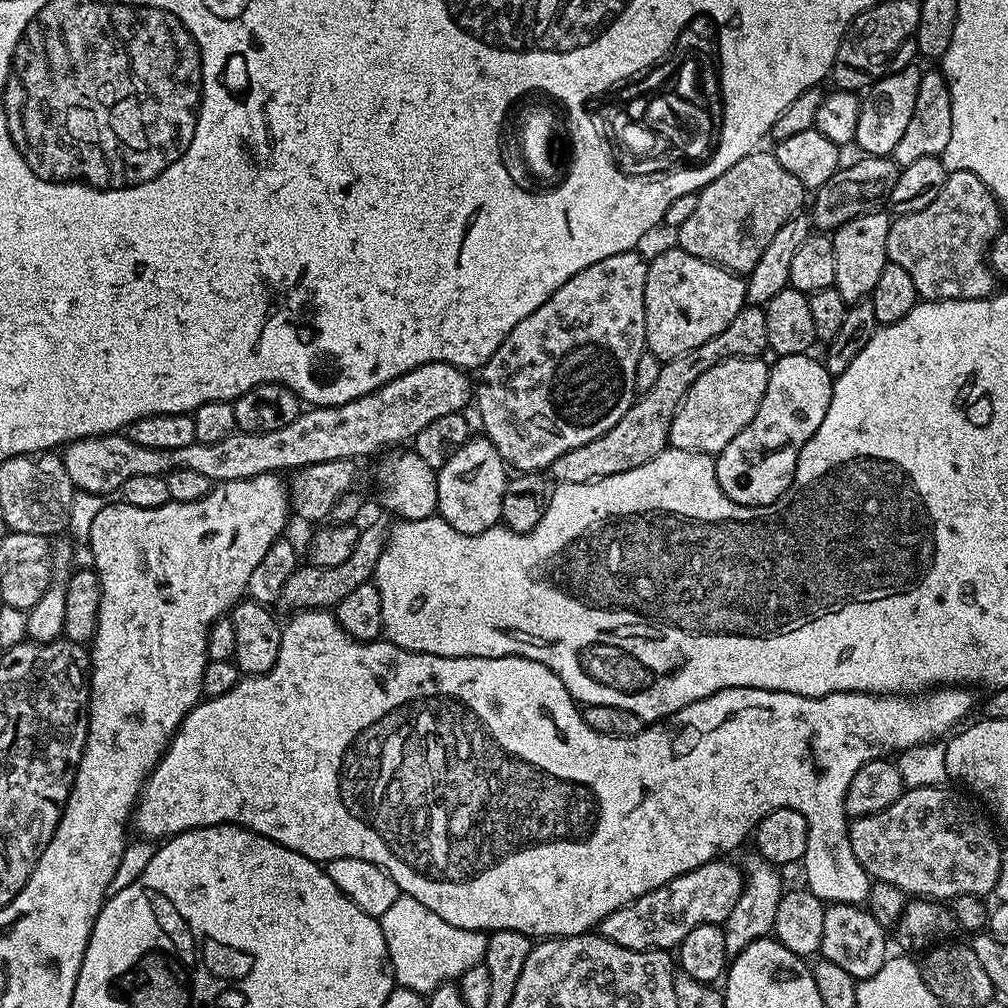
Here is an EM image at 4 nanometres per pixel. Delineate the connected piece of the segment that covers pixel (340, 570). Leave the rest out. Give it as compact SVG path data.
M372 524L367 529L361 531L358 542L346 558L346 562L341 562L339 566L318 566L309 563L305 566L299 566L286 579L285 585L282 586L279 596L279 603L285 604L291 610L332 610L346 594L353 592L358 586L369 583L375 577L378 558L382 554L386 543L386 528L380 524Z

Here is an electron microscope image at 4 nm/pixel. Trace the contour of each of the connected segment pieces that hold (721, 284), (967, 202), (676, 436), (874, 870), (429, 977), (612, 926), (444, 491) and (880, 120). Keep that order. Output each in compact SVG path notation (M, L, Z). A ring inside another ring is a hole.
M672 246L665 252L648 260L648 277L646 278L646 348L661 362L673 360L698 346L702 342L710 342L714 334L722 334L730 322L734 322L734 314L738 314L746 306L748 286L743 275L726 270L722 266L712 264L702 258L694 258L694 254L686 254L678 246Z
M949 172L945 178L945 185L930 206L918 210L917 213L897 215L892 220L890 234L886 238L888 258L891 263L902 266L906 274L910 274L914 290L921 301L987 300L997 291L996 284L998 285L998 277L987 261L988 249L992 247L993 238L1000 233L1005 224L1000 203L994 198L986 182L978 178L978 174Z
M763 359L724 360L706 370L690 386L688 397L680 404L668 435L669 445L687 452L718 454L758 414L762 394L766 394L769 365Z
M948 786L909 788L894 806L886 806L886 810L878 814L857 816L849 823L848 837L850 846L854 846L854 858L858 858L873 881L898 886L912 898L951 902L957 896L987 897L994 892L998 882L1002 844L996 841L997 833L989 817L972 804L951 792Z
M401 895L378 917L382 938L386 938L386 950L392 963L392 979L399 987L421 994L431 994L443 984L455 981L470 966L484 962L488 936L484 932L450 926L446 918L438 918L430 906L422 906L418 898Z
M728 858L711 860L658 886L658 890L642 894L642 898L607 916L598 926L599 935L618 946L626 946L626 950L676 950L690 930L707 924L723 925L738 903L746 879L745 873L739 872L730 861Z
M473 435L436 472L436 512L458 534L482 534L501 523L502 494L506 494L509 479L509 469L496 447L487 436Z
M913 66L906 70L888 72L863 93L858 114L858 130L855 147L861 148L864 156L891 157L894 146L902 139L902 133L910 122L910 114L914 114L914 101L918 99L918 82L922 72Z

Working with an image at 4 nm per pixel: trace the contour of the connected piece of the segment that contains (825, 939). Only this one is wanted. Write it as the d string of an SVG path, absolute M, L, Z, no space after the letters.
M830 904L825 907L822 922L822 946L819 955L825 960L842 966L846 974L862 981L878 974L890 958L888 952L889 933L874 919L867 907L858 904Z

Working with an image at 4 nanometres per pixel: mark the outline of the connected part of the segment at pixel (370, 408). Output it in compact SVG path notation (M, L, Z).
M430 362L426 366L418 366L390 382L386 382L377 392L366 394L354 402L346 402L342 406L329 408L309 407L301 411L290 426L282 426L282 430L269 432L242 432L230 434L230 438L222 438L222 442L213 444L191 444L178 446L178 450L150 450L146 446L138 446L130 442L127 435L113 434L111 436L87 436L81 440L67 445L63 449L62 459L66 466L66 474L70 474L73 489L81 492L107 497L108 492L119 493L126 482L126 478L135 478L138 474L154 474L164 476L176 470L194 470L194 474L202 474L213 485L234 482L235 480L249 480L267 472L273 474L283 473L283 468L295 470L308 467L314 463L334 462L335 460L353 460L358 456L372 456L391 444L404 446L411 441L434 418L443 418L446 414L464 412L474 400L474 380L467 371L446 362Z

